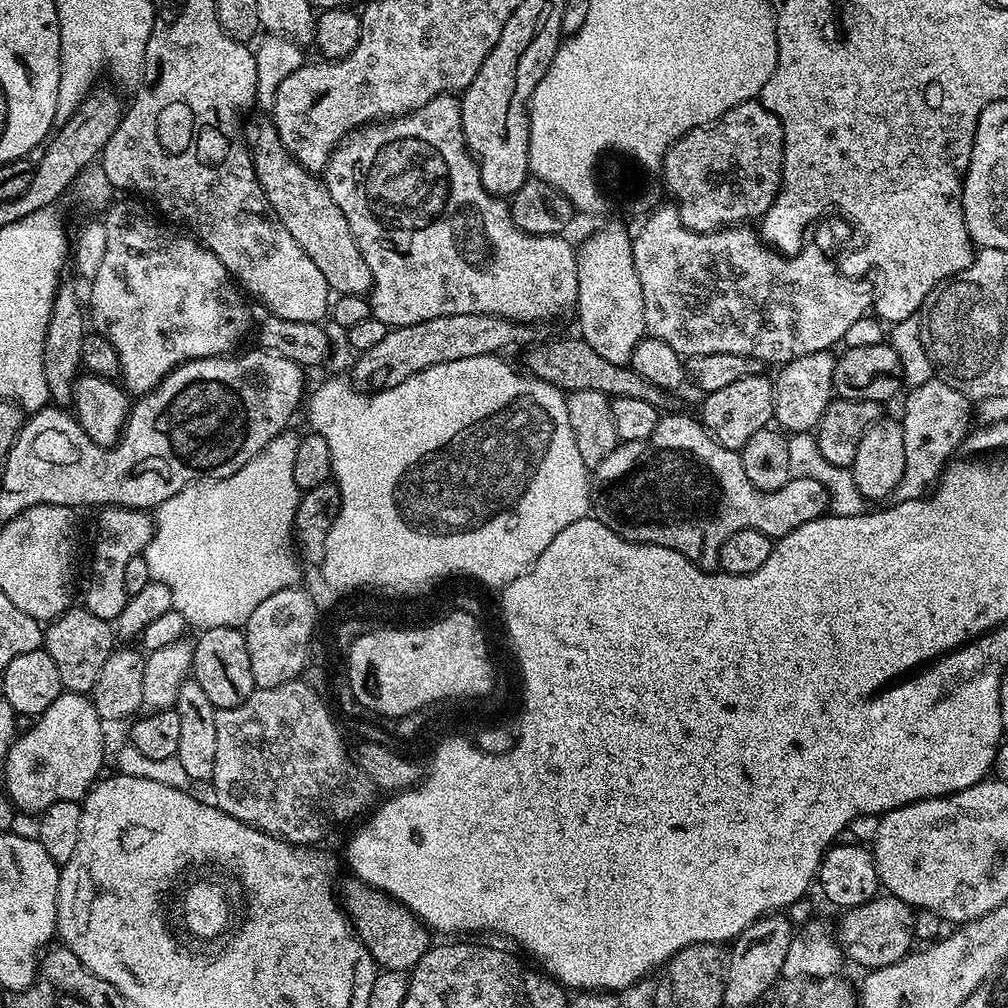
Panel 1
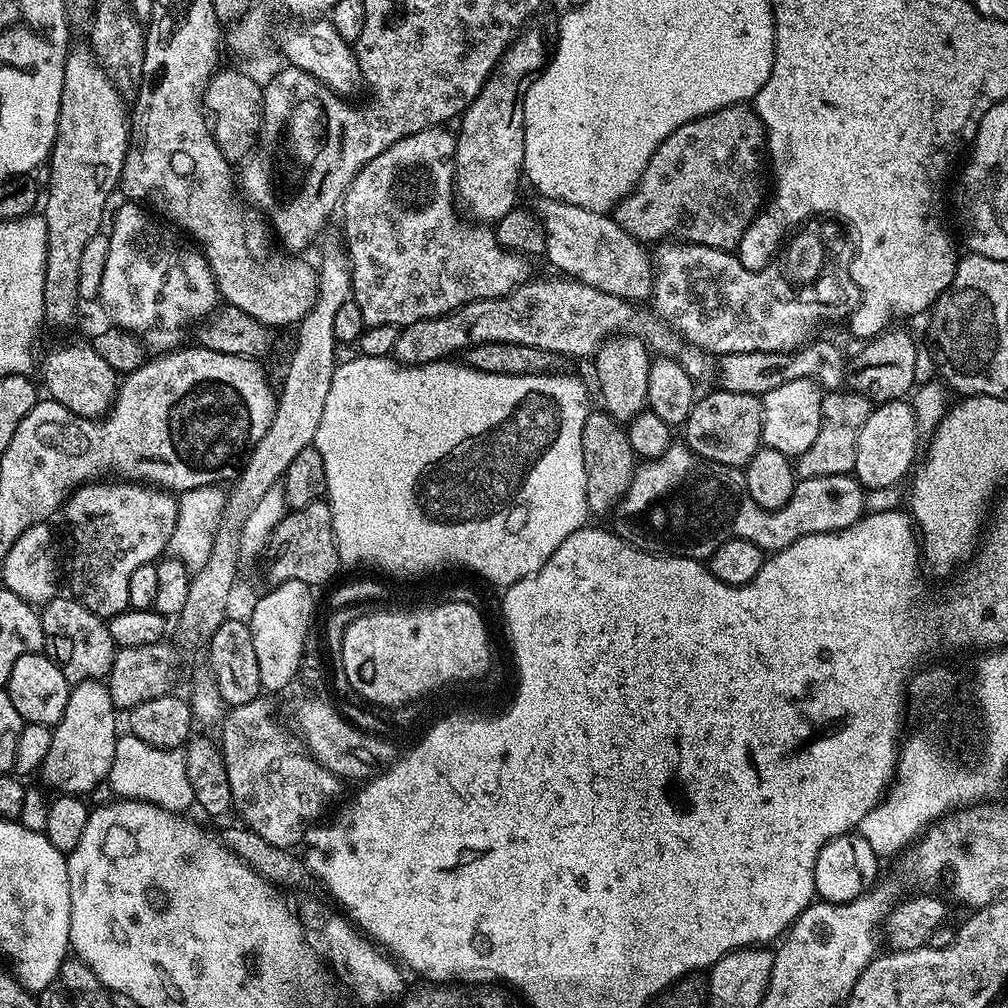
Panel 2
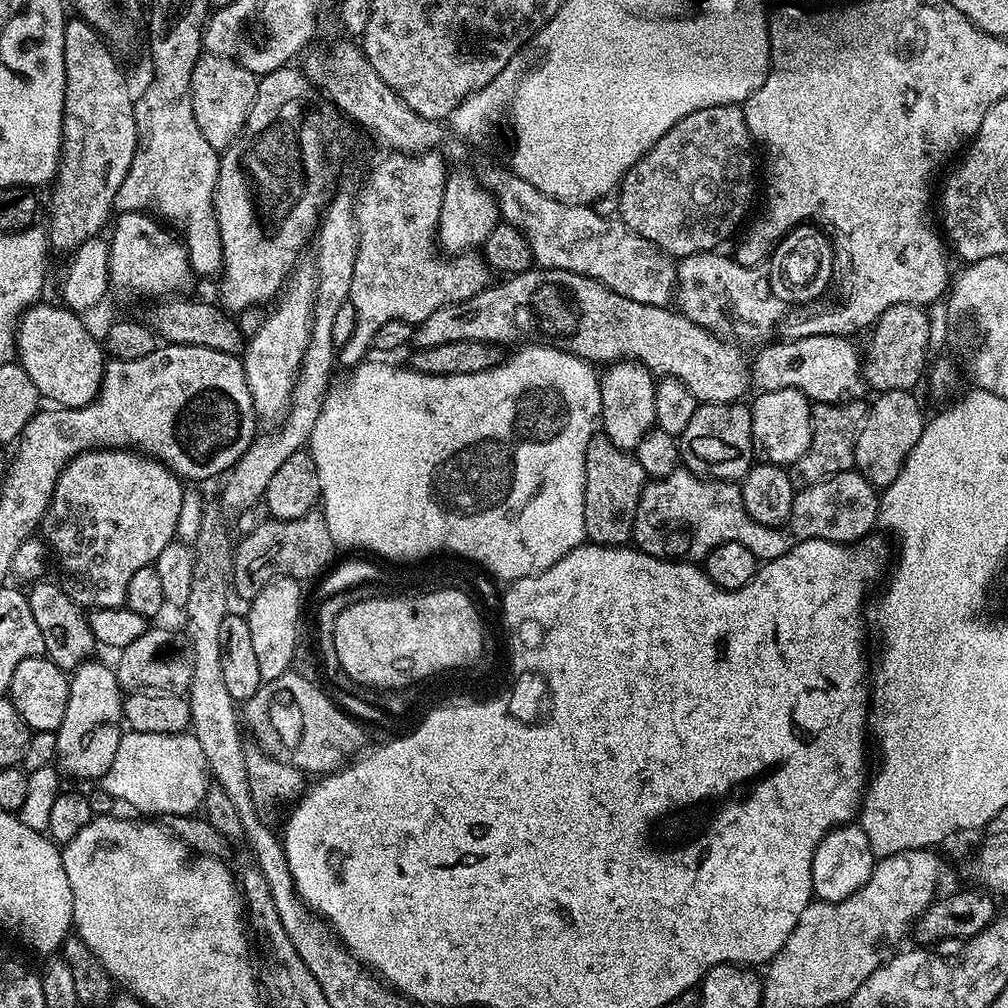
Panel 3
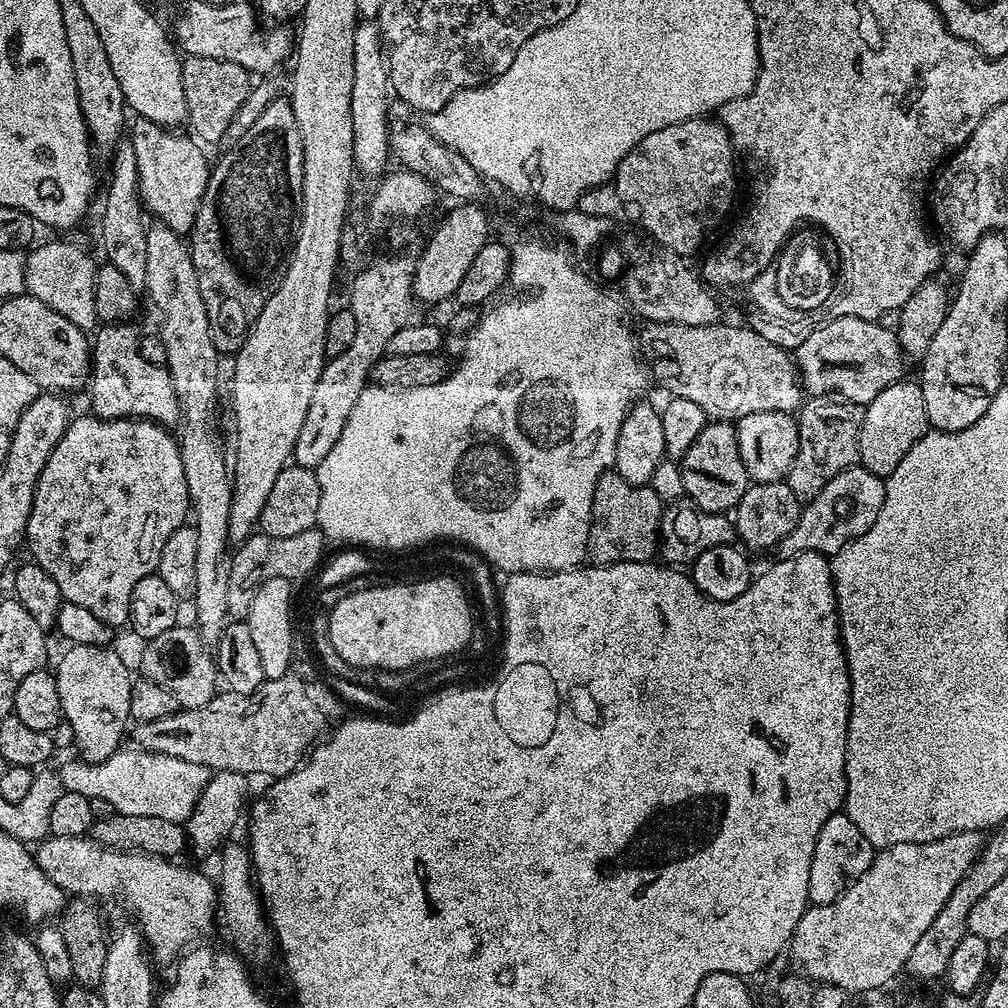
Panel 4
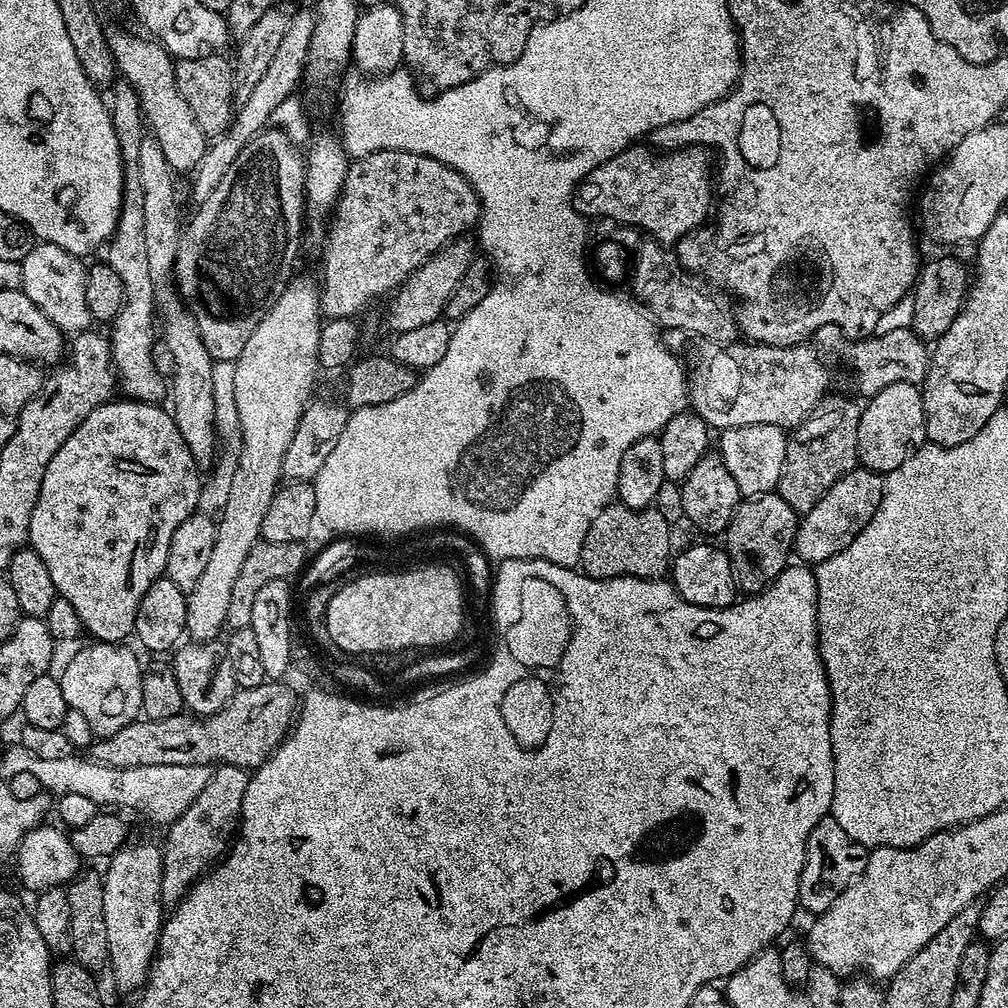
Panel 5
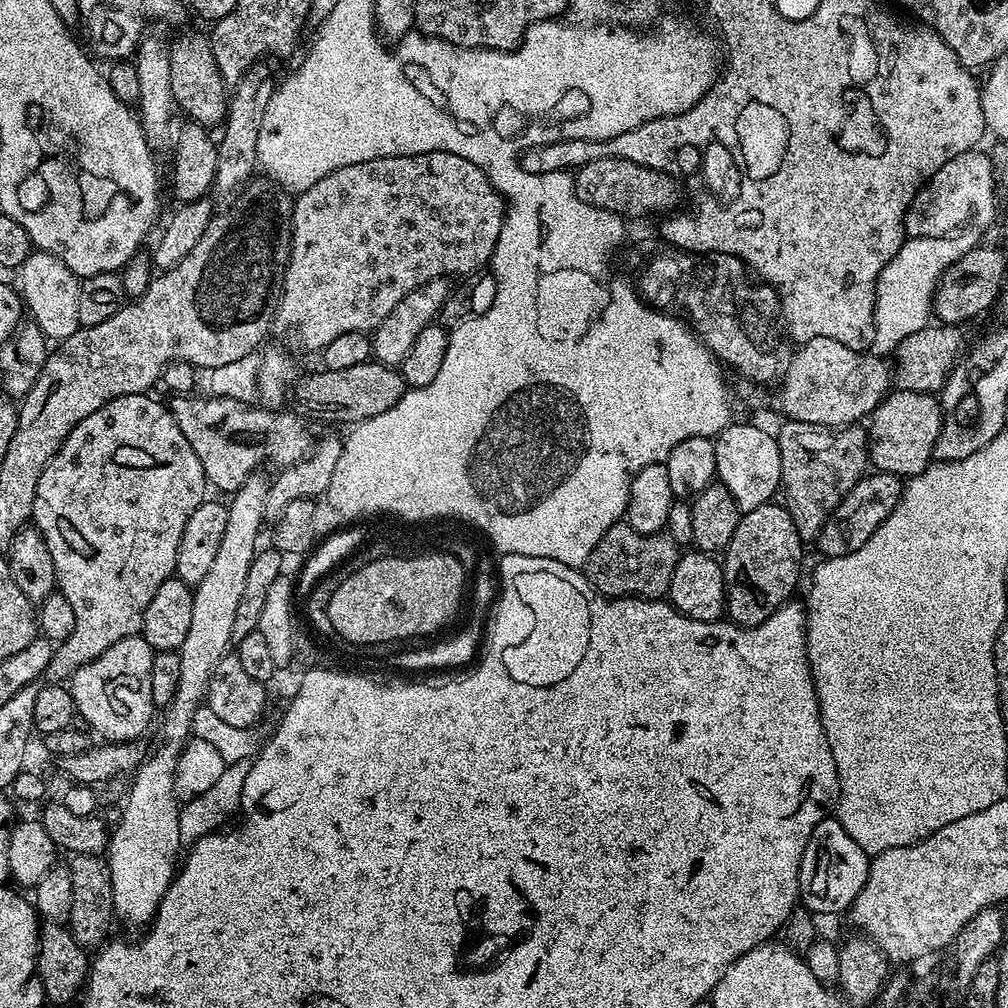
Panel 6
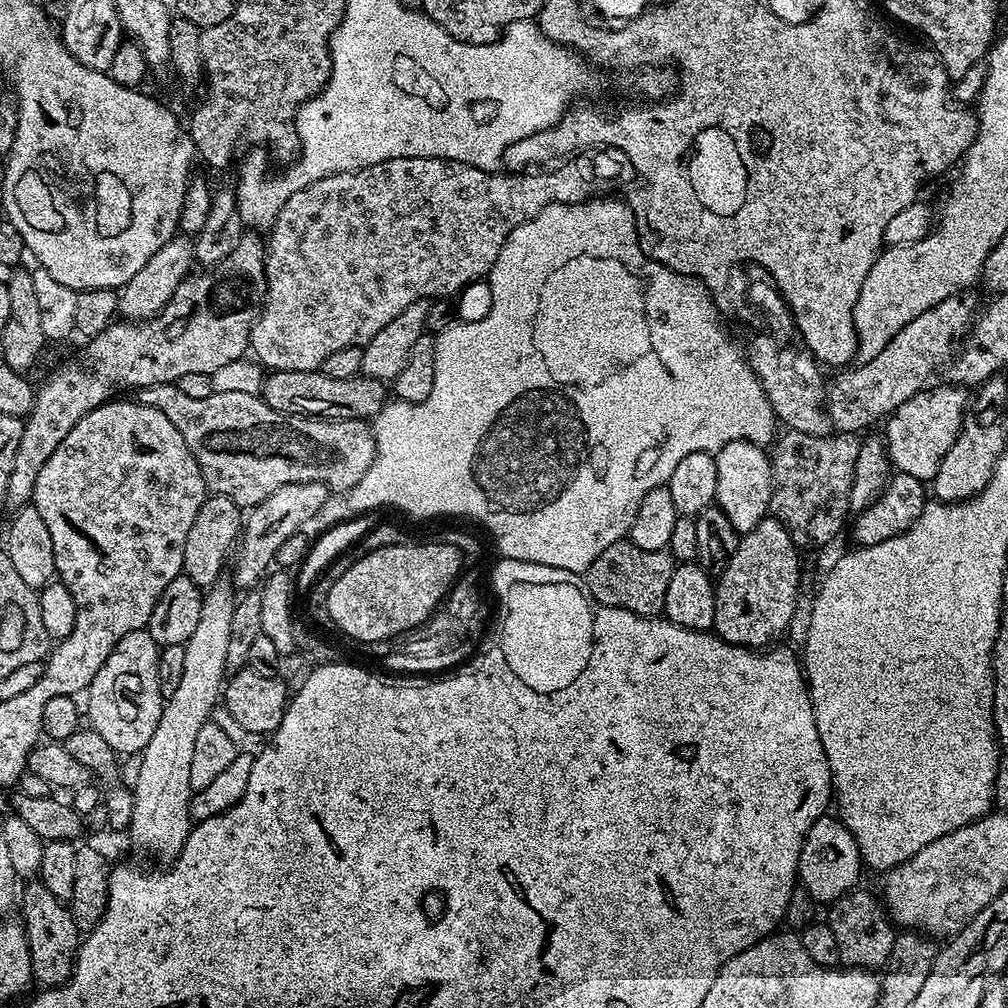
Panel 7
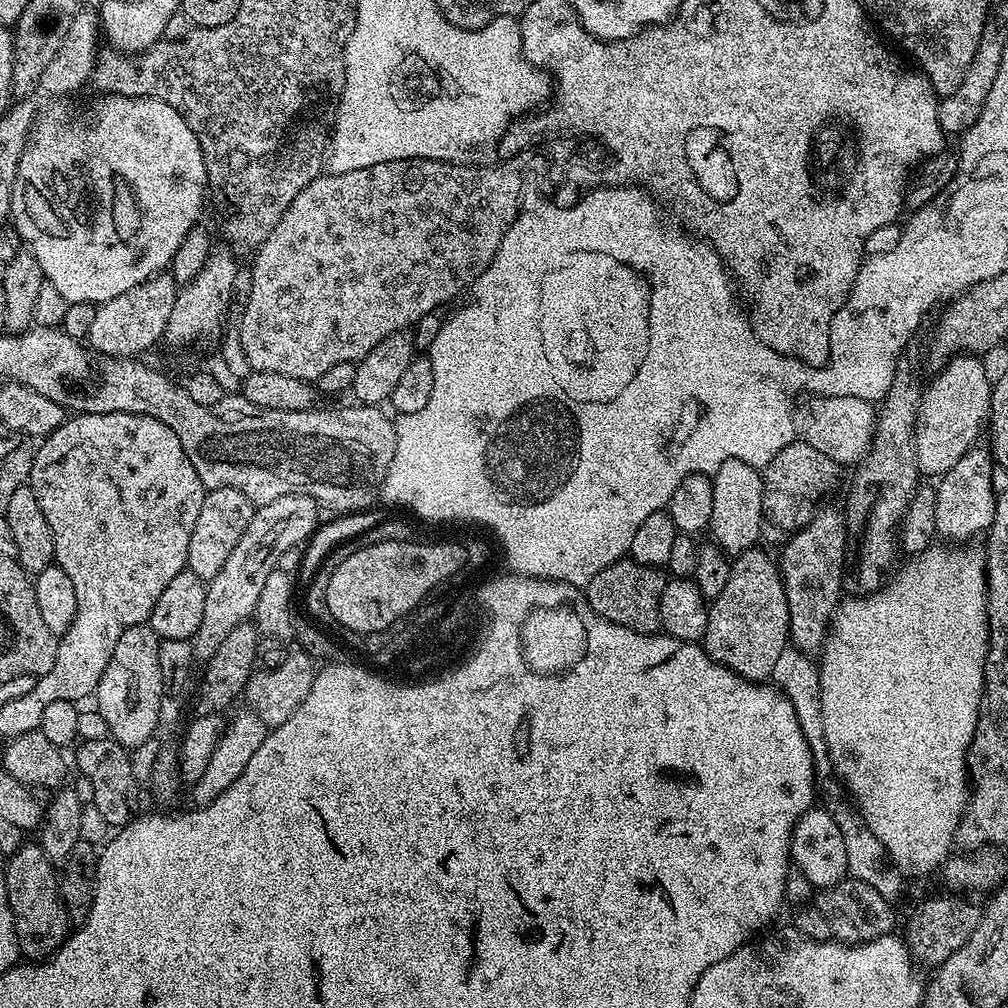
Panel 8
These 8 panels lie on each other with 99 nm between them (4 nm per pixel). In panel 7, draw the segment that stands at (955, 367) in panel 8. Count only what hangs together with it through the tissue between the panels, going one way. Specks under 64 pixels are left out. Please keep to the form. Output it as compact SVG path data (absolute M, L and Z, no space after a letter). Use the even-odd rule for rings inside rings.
M929 386L902 402L902 406L887 417L883 425L882 444L889 465L897 473L910 474L925 482L931 482L938 474L938 466L946 450L950 450L950 446L954 446L954 438L958 438L966 411L965 389L960 386L947 387Z

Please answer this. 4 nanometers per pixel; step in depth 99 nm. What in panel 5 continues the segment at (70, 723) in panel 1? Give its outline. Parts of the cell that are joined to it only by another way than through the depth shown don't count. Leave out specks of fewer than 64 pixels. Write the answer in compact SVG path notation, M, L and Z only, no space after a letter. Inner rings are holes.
M92 642L89 648L74 653L64 673L58 676L69 709L75 715L77 712L88 723L89 730L97 732L95 735L100 738L118 734L118 730L130 726L141 715L144 672L139 658L124 647L128 646L116 642Z

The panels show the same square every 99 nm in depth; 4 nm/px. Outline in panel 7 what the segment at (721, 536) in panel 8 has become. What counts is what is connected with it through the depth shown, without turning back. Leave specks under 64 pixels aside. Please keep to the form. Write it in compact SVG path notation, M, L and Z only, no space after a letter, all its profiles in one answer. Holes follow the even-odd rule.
M735 440L726 442L719 452L715 453L716 469L718 470L718 486L716 487L715 503L728 515L737 533L749 532L762 519L770 508L772 499L772 462L769 453L759 444L752 444L749 440Z

